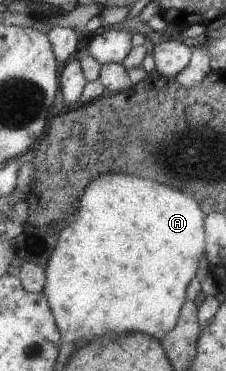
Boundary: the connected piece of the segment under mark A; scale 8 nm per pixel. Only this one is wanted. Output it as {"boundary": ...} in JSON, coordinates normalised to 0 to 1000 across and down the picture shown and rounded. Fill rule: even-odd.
{"boundary":[[[447,472],[416,482],[358,534],[345,574],[279,604],[243,677],[199,720],[208,763],[190,787],[279,900],[274,946],[296,951],[305,935],[323,946],[341,916],[367,908],[659,898],[717,916],[765,892],[832,809],[827,774],[912,685],[912,585],[854,531],[677,482],[597,472]]]}

